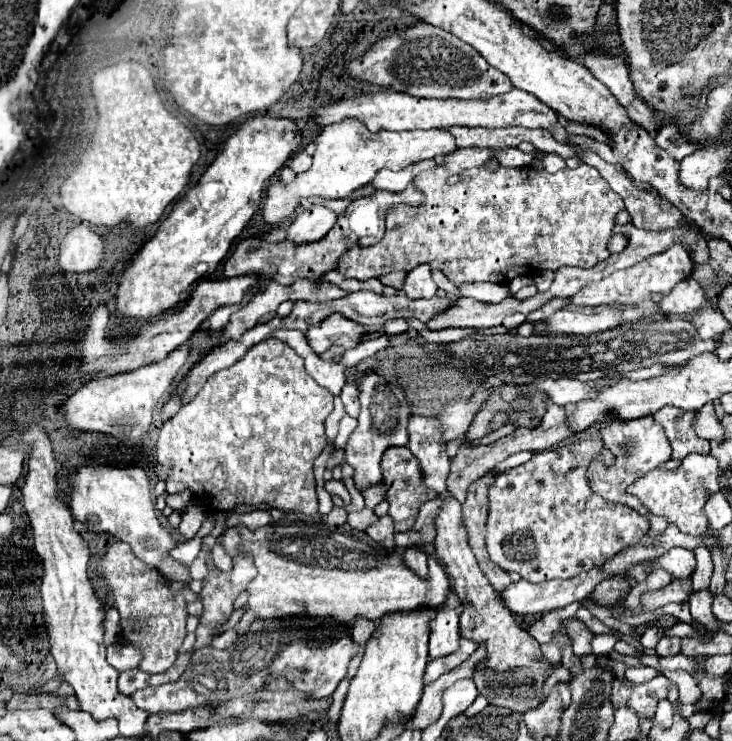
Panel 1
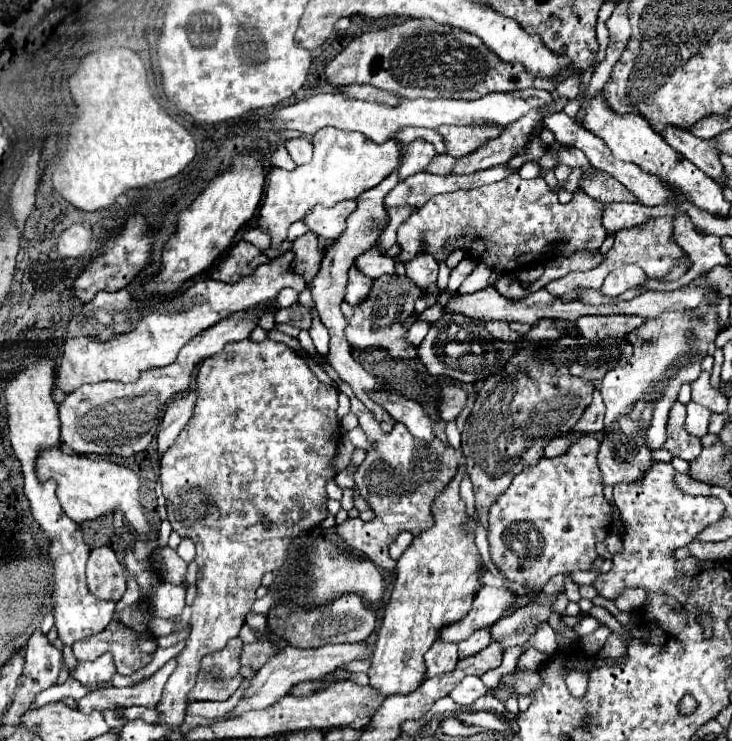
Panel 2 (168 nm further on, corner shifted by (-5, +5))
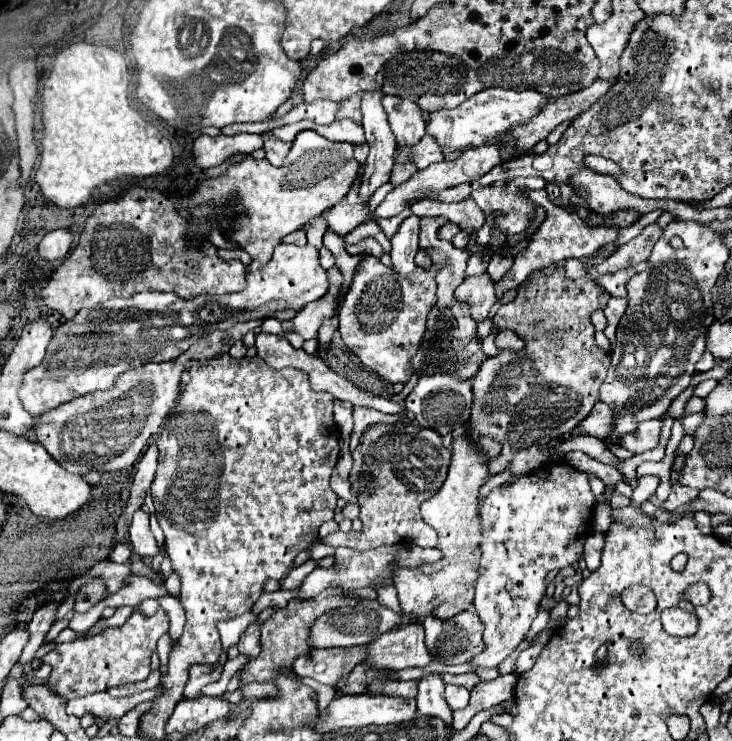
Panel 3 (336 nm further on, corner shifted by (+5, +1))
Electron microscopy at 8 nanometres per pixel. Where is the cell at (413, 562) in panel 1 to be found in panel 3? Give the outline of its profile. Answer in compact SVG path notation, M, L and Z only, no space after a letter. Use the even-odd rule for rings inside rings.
M457 437L453 441L453 455L447 479L443 487L421 505L421 515L425 523L429 523L437 535L439 545L437 549L443 553L443 557L435 563L425 563L419 567L399 567L393 573L393 583L399 593L399 605L403 617L415 617L423 621L425 617L433 615L437 619L451 619L457 613L465 611L473 603L475 593L475 581L477 581L477 567L479 567L479 517L477 517L477 499L479 499L479 487L489 479L487 473L487 457L495 457L499 453L499 447L495 441L481 441L483 445L469 445L465 437Z

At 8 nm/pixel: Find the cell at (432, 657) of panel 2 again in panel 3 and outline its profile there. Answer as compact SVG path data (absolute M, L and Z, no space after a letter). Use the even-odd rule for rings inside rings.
M441 673L423 675L417 681L417 689L419 689L419 693L417 693L417 709L419 709L419 713L429 715L429 717L439 717L447 725L451 725L451 709L447 707L445 697L443 697L445 683L443 683Z

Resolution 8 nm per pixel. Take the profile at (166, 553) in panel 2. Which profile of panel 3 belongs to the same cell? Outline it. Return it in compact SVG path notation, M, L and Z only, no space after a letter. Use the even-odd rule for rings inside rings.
M135 511L131 525L129 525L129 537L133 541L135 553L139 553L141 557L155 557L159 555L159 545L149 529L149 515L145 511Z

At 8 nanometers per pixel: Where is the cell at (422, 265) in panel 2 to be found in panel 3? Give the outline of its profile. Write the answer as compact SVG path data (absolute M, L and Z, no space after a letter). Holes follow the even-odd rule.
M417 215L407 217L391 239L393 269L403 277L411 277L411 273L417 269L415 253L419 249L419 221L421 219Z

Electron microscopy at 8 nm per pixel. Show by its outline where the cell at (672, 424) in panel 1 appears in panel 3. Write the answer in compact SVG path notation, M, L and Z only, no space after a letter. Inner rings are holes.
M663 419L643 421L637 427L637 433L629 433L629 437L625 437L625 445L623 447L633 451L633 453L643 453L643 451L655 449L659 445L661 427L663 427Z

